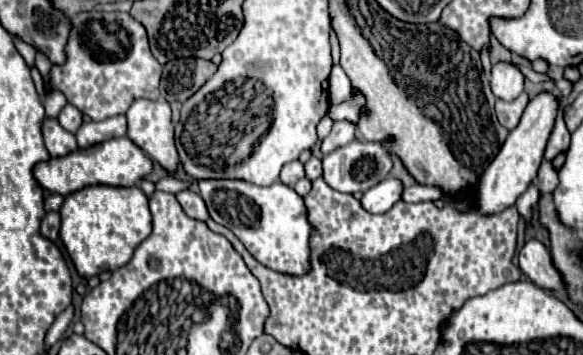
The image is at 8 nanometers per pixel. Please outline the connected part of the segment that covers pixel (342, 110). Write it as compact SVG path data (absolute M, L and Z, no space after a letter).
M354 93L350 99L346 99L344 103L340 105L334 105L332 111L330 111L330 117L332 121L340 121L340 119L348 119L348 121L354 121L358 123L358 113L360 109L364 107L364 97Z

